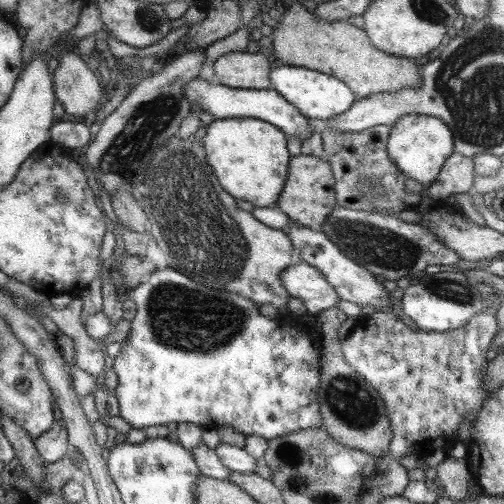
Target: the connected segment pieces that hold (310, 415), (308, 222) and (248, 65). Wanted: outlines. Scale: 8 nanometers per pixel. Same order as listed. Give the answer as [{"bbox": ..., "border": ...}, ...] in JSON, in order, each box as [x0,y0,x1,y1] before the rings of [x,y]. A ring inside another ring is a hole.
[{"bbox":[107,267,322,440],"border":[[[169,267],[156,269],[151,274],[141,278],[137,286],[129,291],[129,298],[135,303],[135,317],[129,321],[130,329],[117,357],[110,357],[107,367],[113,368],[117,376],[117,385],[113,393],[118,401],[118,415],[130,428],[145,429],[148,426],[163,426],[169,422],[193,423],[199,426],[231,427],[244,436],[254,434],[265,440],[285,436],[297,430],[320,428],[322,415],[319,412],[317,393],[319,392],[319,341],[314,331],[302,332],[301,325],[295,325],[293,320],[269,319],[259,314],[258,307],[241,294],[213,290],[207,286],[193,282],[190,278],[179,274]]]},{"bbox":[276,154,337,230],"border":[[[301,154],[290,157],[289,165],[287,165],[287,179],[283,183],[276,208],[303,227],[320,230],[325,217],[337,205],[334,183],[330,166],[324,157]]]},{"bbox":[212,52,269,89],"border":[[[231,52],[219,56],[213,64],[212,83],[234,89],[269,89],[269,62],[263,54]]]}]

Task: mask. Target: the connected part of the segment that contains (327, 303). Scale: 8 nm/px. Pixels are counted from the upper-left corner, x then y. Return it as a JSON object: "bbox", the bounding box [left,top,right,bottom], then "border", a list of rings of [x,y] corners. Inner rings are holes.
{"bbox":[280,261,340,316],"border":[[[294,261],[284,272],[280,274],[281,282],[285,290],[293,298],[299,298],[305,306],[307,315],[316,316],[321,310],[335,307],[340,301],[336,290],[322,277],[322,274],[307,263]]]}

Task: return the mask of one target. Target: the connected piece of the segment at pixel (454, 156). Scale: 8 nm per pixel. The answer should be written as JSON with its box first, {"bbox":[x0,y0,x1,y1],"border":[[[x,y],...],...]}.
{"bbox":[425,152,475,203],"border":[[[452,152],[441,165],[437,181],[425,189],[425,195],[436,200],[437,203],[445,202],[450,194],[471,192],[475,178],[473,161],[459,153]]]}

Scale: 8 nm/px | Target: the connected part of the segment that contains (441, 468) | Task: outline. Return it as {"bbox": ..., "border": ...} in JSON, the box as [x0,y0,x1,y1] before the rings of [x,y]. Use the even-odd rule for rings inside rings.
{"bbox":[436,450,468,501],"border":[[[443,450],[445,458],[436,466],[436,479],[439,480],[443,495],[451,501],[461,501],[466,498],[468,490],[467,476],[468,470],[466,459],[454,459],[448,454],[448,450]]]}

